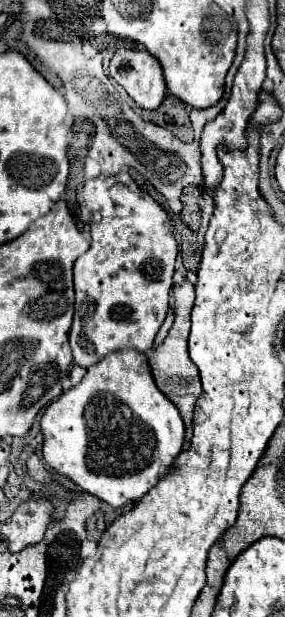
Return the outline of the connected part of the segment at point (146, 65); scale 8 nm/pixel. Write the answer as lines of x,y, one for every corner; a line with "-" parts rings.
117,50
109,72
143,110
159,108
167,94
161,64
147,50

